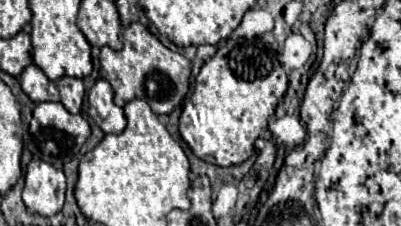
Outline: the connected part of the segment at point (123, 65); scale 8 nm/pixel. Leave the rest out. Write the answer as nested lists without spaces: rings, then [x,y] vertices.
[[[132,23],[124,31],[124,47],[114,51],[104,47],[100,53],[100,75],[114,89],[114,103],[124,107],[132,99],[144,99],[156,115],[168,115],[188,93],[190,61],[164,47],[142,23]]]

